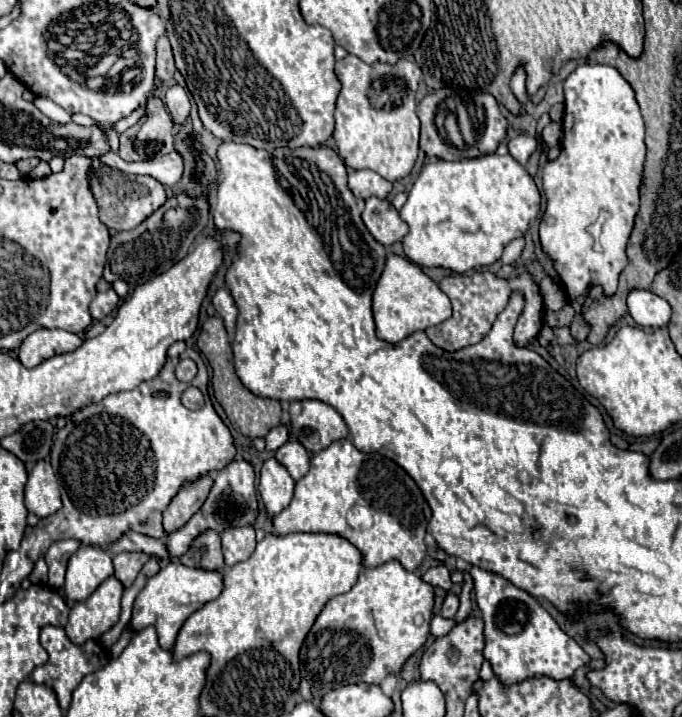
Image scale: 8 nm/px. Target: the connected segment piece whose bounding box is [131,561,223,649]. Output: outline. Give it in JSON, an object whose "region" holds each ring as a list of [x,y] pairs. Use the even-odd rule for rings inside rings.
{"region":[[[169,561],[157,575],[153,575],[147,581],[145,589],[137,595],[135,605],[133,605],[131,625],[135,631],[139,631],[141,627],[147,627],[147,625],[153,625],[157,629],[161,647],[173,649],[177,633],[183,627],[185,619],[193,611],[201,609],[205,603],[219,597],[221,591],[223,591],[223,571],[221,569],[205,571],[205,569],[197,569],[197,567],[187,567],[181,561],[175,561],[175,563]]]}

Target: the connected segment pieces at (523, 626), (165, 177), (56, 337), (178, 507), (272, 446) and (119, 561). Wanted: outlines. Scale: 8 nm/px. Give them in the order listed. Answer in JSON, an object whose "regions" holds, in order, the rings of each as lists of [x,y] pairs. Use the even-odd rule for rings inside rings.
{"regions":[[[[471,567],[471,577],[475,581],[475,601],[485,621],[483,635],[487,647],[483,647],[483,657],[489,661],[503,687],[511,687],[513,683],[533,677],[563,681],[573,677],[577,667],[589,663],[589,655],[561,631],[555,619],[527,591],[481,567]]],[[[109,151],[107,155],[101,157],[101,163],[113,167],[113,169],[121,169],[123,173],[133,173],[133,175],[149,175],[155,181],[159,181],[161,185],[175,185],[181,179],[183,173],[183,159],[177,151],[171,151],[169,155],[161,155],[157,159],[149,159],[149,161],[123,161],[117,153]]],[[[39,329],[31,335],[27,335],[19,347],[19,361],[25,367],[37,367],[41,361],[59,355],[69,353],[81,347],[81,337],[63,329]]],[[[209,475],[199,477],[197,481],[189,481],[181,485],[177,495],[171,499],[163,513],[163,529],[165,533],[177,531],[177,527],[183,527],[205,503],[209,491],[213,487],[213,479]]],[[[279,425],[275,429],[271,429],[265,437],[265,451],[277,451],[283,443],[287,441],[287,427]]],[[[125,551],[119,555],[113,555],[113,565],[115,565],[115,577],[129,587],[129,583],[133,583],[133,579],[137,577],[137,573],[141,571],[141,567],[149,561],[151,555],[147,553],[139,553],[139,551]]]]}

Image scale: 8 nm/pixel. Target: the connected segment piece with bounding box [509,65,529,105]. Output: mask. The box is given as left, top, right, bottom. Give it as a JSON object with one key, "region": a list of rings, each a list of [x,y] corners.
{"region":[[[519,65],[513,75],[511,75],[511,83],[509,83],[513,95],[519,99],[521,105],[525,105],[529,101],[529,95],[527,95],[527,89],[525,89],[525,69],[523,65]]]}

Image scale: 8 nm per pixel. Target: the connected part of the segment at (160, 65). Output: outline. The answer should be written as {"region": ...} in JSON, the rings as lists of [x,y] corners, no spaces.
{"region":[[[163,35],[157,41],[157,77],[161,81],[169,81],[169,79],[173,79],[175,71],[177,71],[177,67],[173,61],[173,51],[171,51],[169,39]]]}

